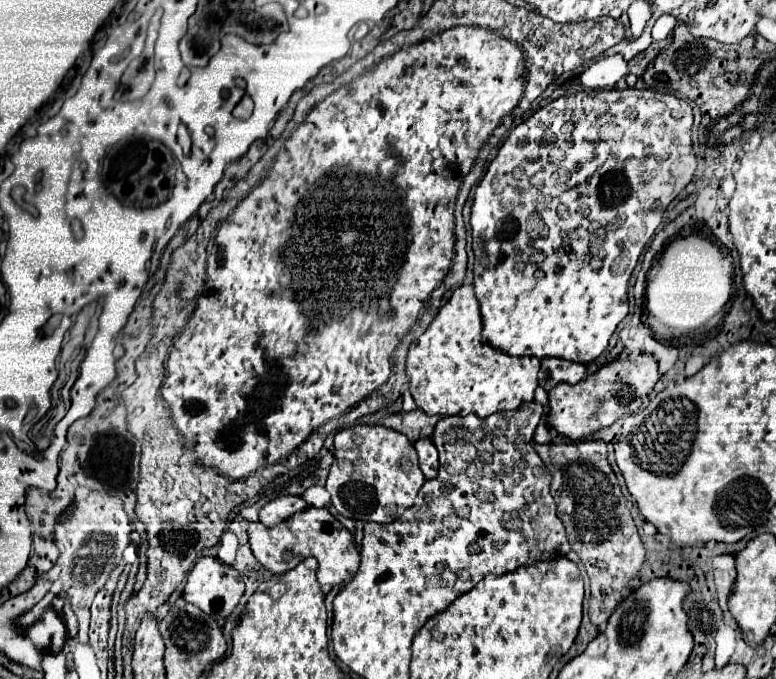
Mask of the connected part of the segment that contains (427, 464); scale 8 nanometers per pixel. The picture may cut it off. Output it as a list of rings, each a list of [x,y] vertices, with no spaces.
[[[421,438],[415,442],[415,450],[419,454],[419,464],[421,464],[421,470],[425,474],[427,480],[433,480],[437,478],[437,472],[439,472],[439,460],[437,460],[437,448],[433,444],[431,438]]]

